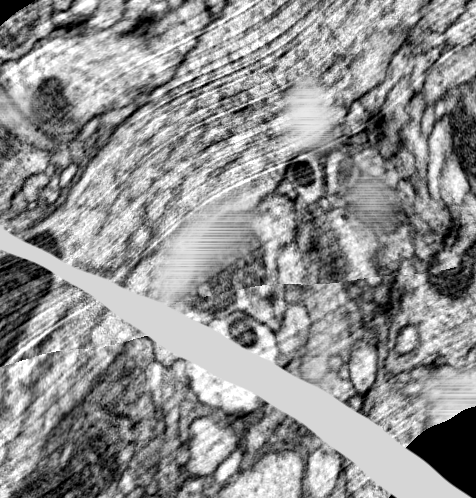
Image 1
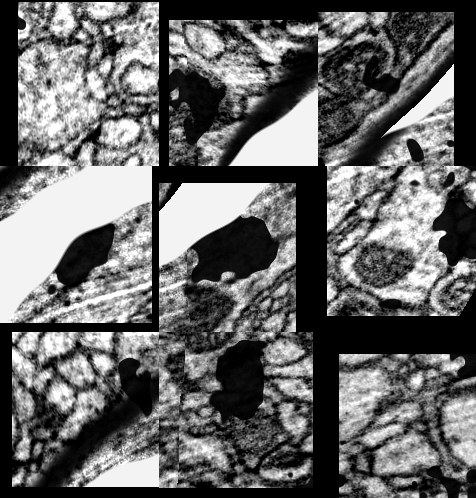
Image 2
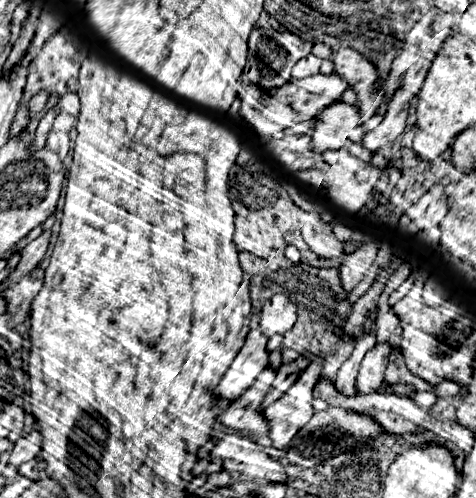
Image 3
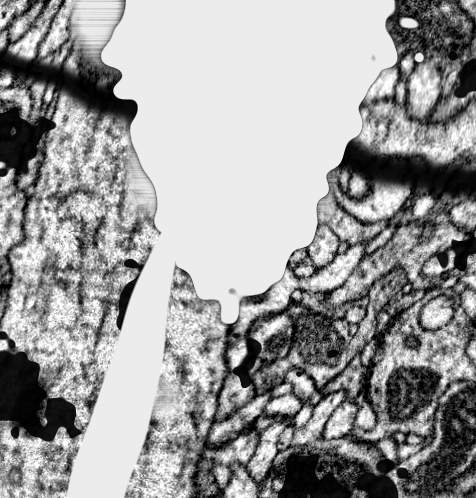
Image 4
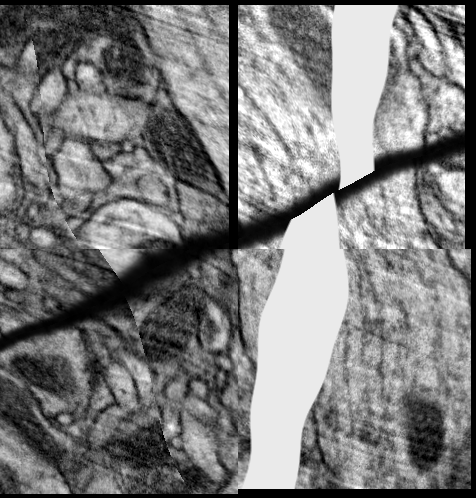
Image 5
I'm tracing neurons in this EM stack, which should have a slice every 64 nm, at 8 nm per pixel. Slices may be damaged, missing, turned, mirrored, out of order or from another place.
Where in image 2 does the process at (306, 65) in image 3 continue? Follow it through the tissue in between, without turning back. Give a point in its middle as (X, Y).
(322, 41)

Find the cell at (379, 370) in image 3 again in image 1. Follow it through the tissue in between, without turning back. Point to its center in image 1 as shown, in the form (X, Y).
(455, 184)

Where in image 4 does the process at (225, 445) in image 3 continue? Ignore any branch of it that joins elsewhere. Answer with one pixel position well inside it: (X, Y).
(241, 496)

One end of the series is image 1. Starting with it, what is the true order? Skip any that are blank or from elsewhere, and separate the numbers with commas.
1, 2, 4, 5, 3

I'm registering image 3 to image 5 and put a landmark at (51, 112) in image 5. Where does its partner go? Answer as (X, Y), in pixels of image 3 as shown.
(354, 83)

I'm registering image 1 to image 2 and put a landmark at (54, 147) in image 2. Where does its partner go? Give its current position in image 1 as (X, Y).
(341, 473)

